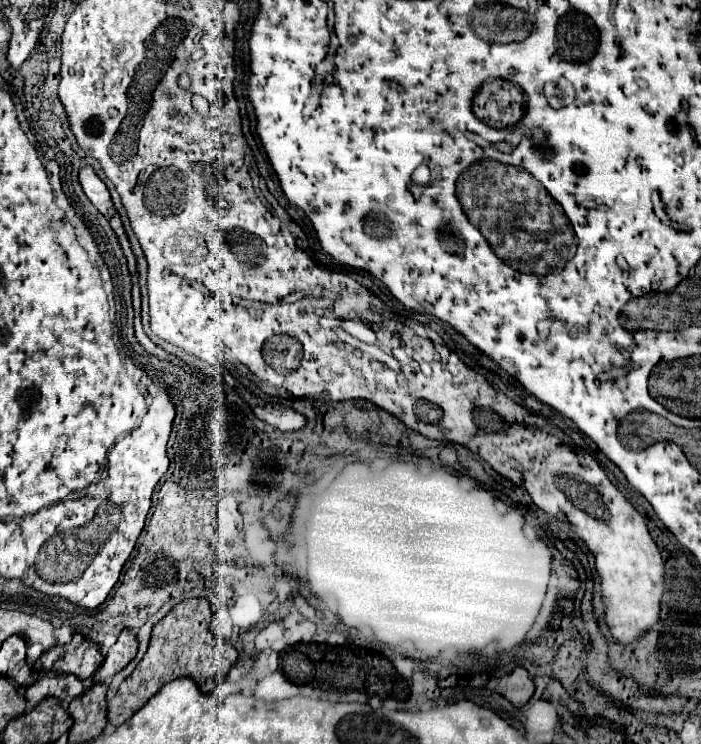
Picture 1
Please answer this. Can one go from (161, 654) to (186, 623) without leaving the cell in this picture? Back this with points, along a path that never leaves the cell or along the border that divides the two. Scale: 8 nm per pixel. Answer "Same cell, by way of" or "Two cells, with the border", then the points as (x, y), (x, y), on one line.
Same cell, by way of (162, 660), (177, 643)

